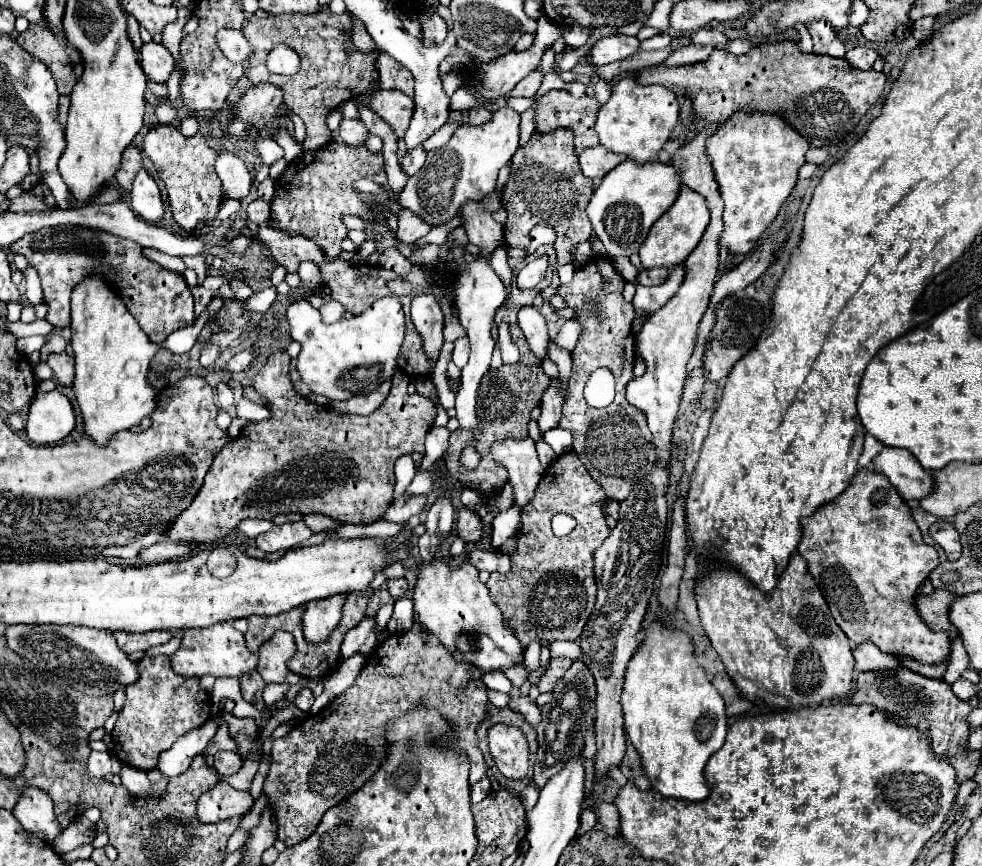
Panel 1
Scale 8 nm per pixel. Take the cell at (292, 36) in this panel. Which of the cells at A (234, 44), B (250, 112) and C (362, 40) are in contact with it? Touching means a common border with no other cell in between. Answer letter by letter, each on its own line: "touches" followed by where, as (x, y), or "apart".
A: touches (248, 43)
B: touches (275, 85)
C: touches (353, 42)

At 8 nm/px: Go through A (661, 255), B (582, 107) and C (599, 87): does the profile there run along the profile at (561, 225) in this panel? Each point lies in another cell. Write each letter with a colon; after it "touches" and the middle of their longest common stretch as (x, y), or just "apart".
A: apart
B: touches (567, 129)
C: apart

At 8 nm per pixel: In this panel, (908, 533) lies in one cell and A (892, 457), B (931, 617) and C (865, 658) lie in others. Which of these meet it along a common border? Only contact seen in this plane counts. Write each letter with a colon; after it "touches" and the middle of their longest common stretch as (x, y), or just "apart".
A: touches (892, 484)
B: touches (925, 622)
C: touches (877, 647)

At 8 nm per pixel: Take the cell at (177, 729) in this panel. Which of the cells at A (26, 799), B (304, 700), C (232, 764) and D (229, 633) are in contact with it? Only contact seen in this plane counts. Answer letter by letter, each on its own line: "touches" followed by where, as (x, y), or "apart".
A: apart
B: apart
C: apart
D: touches (180, 673)

